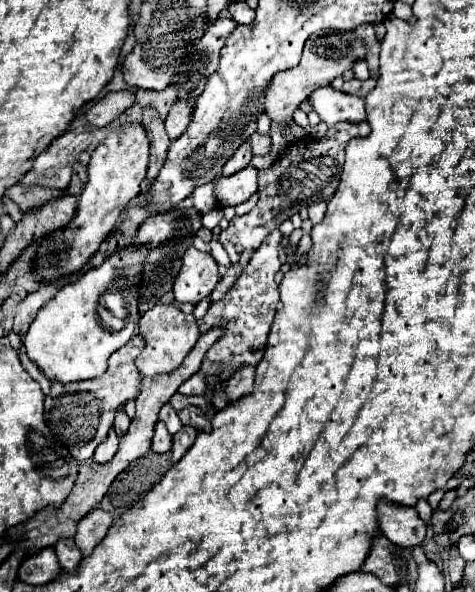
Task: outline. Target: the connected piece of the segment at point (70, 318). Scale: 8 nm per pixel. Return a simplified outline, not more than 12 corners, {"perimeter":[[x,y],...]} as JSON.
{"perimeter":[[124,247],[66,283],[24,345],[48,379],[100,377],[136,333],[138,297],[118,331],[98,305],[122,273],[138,285],[150,251]]}

